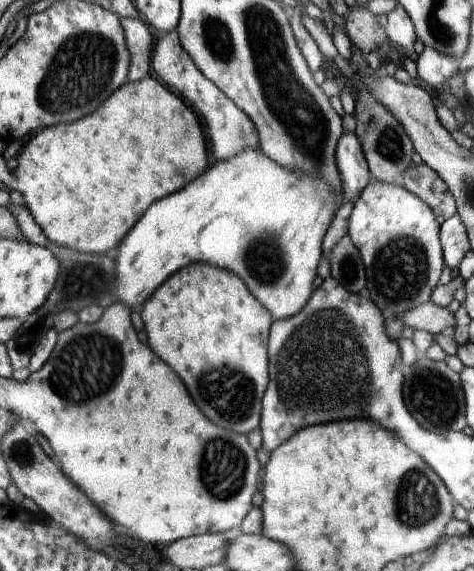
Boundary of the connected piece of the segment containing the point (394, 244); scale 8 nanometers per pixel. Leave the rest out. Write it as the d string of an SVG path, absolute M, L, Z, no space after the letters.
M372 180L361 193L360 199L354 203L353 212L349 219L349 239L353 241L353 246L359 251L365 267L367 283L365 295L386 317L403 315L403 313L407 313L407 311L431 301L432 292L438 287L442 270L446 266L440 245L440 233L441 225L435 220L433 211L419 197L406 191L400 184L385 184Z

